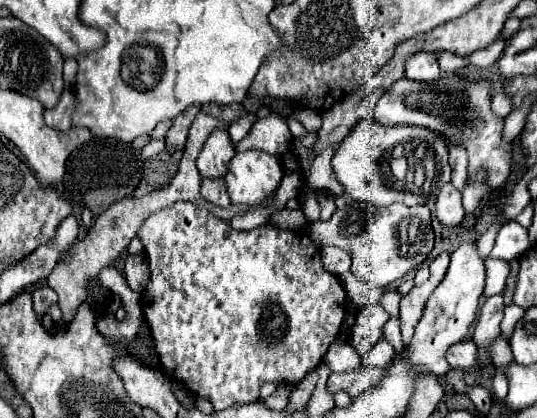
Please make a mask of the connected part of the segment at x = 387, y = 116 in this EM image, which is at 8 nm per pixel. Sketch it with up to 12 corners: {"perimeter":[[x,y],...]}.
{"perimeter":[[445,73],[395,81],[377,123],[419,125],[463,141],[469,175],[499,189],[511,169],[489,83]]}

